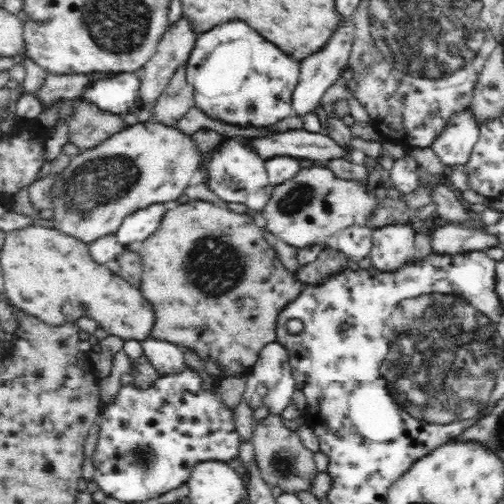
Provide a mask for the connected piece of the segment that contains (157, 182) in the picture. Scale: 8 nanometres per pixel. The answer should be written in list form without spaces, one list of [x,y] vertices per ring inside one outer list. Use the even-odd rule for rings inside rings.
[[[137,122],[124,128],[98,146],[71,156],[68,166],[53,177],[49,190],[52,226],[84,245],[115,235],[125,218],[137,210],[182,200],[190,178],[198,171],[199,158],[195,141],[176,126]]]

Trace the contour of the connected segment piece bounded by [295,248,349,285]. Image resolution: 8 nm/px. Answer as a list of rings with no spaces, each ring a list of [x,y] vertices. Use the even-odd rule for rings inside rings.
[[[323,248],[314,262],[299,266],[295,276],[304,284],[318,285],[326,282],[330,276],[348,269],[348,257],[344,252]]]

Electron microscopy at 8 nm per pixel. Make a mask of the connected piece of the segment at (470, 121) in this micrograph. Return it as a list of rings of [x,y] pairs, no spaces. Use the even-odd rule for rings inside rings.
[[[470,109],[466,110],[449,122],[446,131],[432,142],[430,148],[443,164],[461,168],[470,160],[474,145],[479,139],[479,128]]]

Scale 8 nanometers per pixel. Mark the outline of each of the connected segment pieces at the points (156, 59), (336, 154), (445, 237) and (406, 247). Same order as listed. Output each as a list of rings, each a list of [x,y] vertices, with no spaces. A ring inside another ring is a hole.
[[[180,18],[158,41],[157,51],[143,66],[143,76],[139,86],[140,106],[152,109],[161,92],[166,88],[173,70],[186,64],[197,33],[186,19]]]
[[[289,129],[280,134],[250,139],[264,160],[278,154],[290,154],[300,160],[328,162],[336,158],[346,158],[352,150],[350,146],[337,143],[330,135],[324,136],[324,134],[304,129]]]
[[[447,224],[436,228],[430,237],[433,254],[459,255],[471,250],[494,248],[495,235],[482,229],[468,228],[459,224]]]
[[[394,224],[374,229],[371,266],[380,272],[394,272],[414,261],[416,232],[411,224]]]

